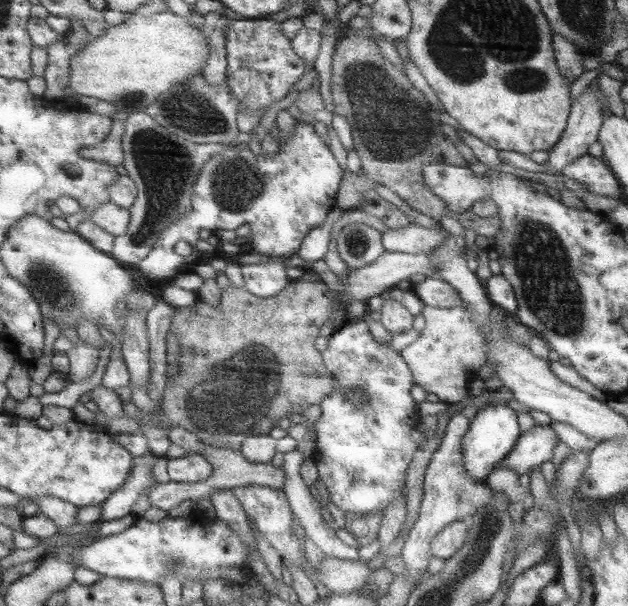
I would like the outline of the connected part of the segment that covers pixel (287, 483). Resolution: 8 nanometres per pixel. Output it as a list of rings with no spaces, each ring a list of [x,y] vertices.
[[[288,451],[283,453],[283,465],[282,473],[284,473],[284,488],[283,493],[285,494],[289,509],[291,510],[292,516],[298,520],[302,531],[304,532],[305,539],[309,539],[324,555],[325,557],[334,557],[336,559],[345,560],[359,560],[357,549],[344,544],[335,534],[335,528],[331,523],[326,523],[320,515],[320,507],[315,502],[314,497],[310,495],[309,487],[306,487],[304,481],[300,478],[299,468],[304,461],[302,453],[300,451]]]

